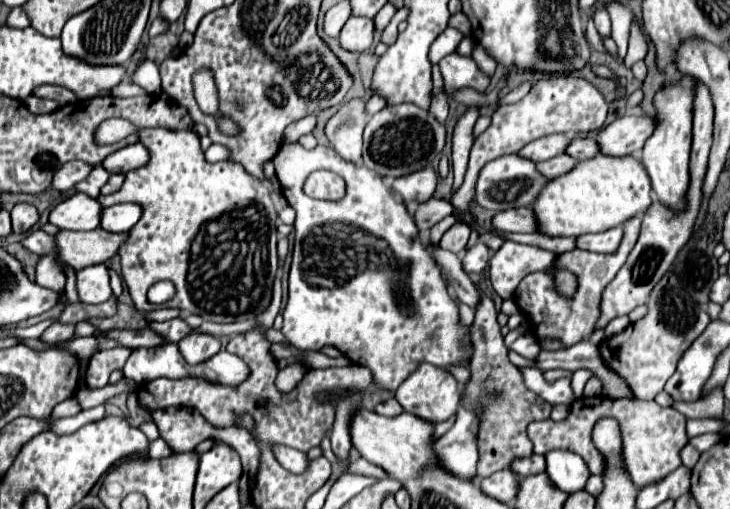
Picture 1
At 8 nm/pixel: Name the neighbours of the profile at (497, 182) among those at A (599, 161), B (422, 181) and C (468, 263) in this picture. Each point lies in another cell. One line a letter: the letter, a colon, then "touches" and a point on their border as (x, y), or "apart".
A: touches (540, 192)
B: apart
C: apart

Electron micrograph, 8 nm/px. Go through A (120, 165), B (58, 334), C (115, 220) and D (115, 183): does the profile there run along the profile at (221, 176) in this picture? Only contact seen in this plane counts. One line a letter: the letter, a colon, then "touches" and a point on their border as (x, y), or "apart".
A: touches (147, 161)
B: apart
C: touches (129, 202)
D: touches (111, 193)

